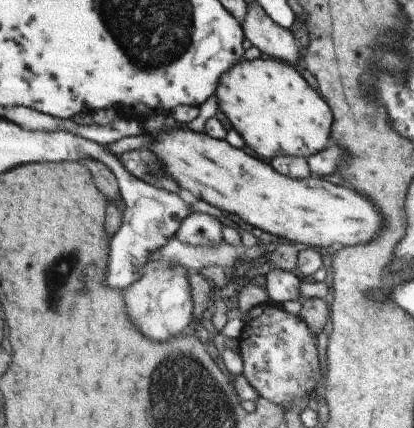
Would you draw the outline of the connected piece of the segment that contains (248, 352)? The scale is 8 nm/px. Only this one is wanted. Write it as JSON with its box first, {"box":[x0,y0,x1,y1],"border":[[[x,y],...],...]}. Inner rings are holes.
{"box":[239,306,323,411],"border":[[[274,306],[257,311],[251,321],[245,322],[239,350],[245,359],[243,375],[257,391],[257,396],[271,399],[271,402],[287,407],[289,411],[301,411],[307,407],[309,395],[317,389],[323,375],[315,337],[311,337],[301,319],[293,315],[289,317],[283,309]],[[297,379],[307,379],[309,385],[297,383]]]}

